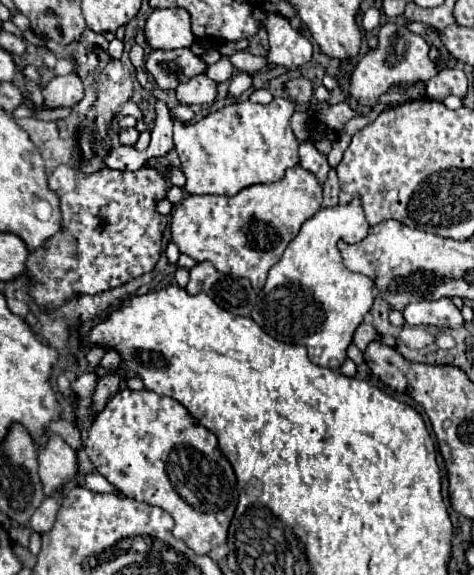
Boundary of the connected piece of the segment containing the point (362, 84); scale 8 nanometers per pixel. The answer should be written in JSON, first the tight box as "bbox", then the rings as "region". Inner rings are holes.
{"bbox":[350,20,438,108],"region":[[[388,20],[378,32],[378,48],[370,50],[356,66],[350,78],[350,96],[372,108],[392,84],[412,84],[418,80],[428,82],[438,72],[436,64],[428,58],[428,52],[430,46],[422,36],[410,32],[402,20]]]}

